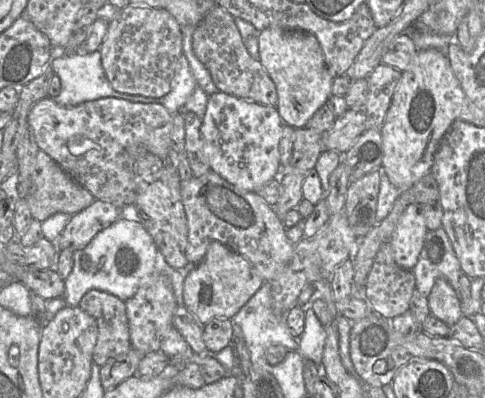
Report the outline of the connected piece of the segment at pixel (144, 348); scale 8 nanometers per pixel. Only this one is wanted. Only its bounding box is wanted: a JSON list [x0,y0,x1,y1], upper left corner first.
[125,273,177,355]

